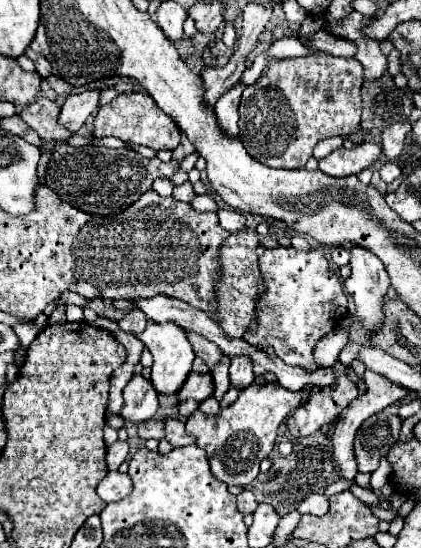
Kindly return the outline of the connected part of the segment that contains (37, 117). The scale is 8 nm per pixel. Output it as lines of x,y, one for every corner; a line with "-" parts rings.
36,98
36,102
28,104
20,118
38,132
40,138
44,140
66,140
72,136
70,130
58,124
60,116
60,106
48,98

